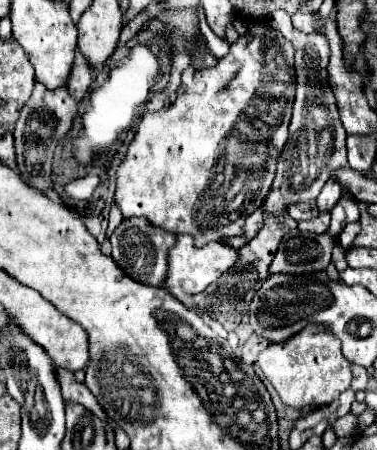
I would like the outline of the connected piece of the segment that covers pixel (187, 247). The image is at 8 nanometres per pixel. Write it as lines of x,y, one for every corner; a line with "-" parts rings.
177,235
177,243
175,247
169,249
169,263
167,263
167,277
163,281
163,287
169,289
171,295
175,295
183,305
187,305
189,309
195,309
197,314
205,321
205,323
213,323
209,315
193,303
193,295
201,293
203,289
207,289
213,281
217,281
237,259
237,249
225,247
221,243
207,243
203,247
195,247
193,237
187,235

